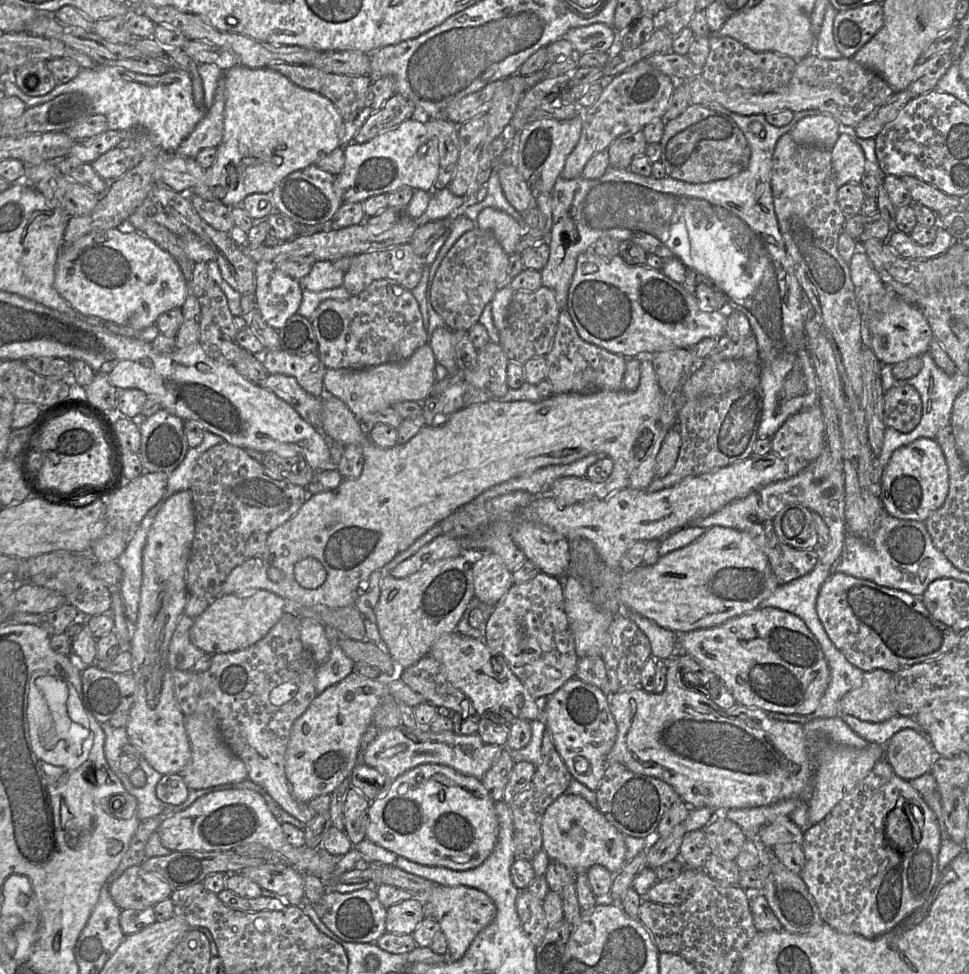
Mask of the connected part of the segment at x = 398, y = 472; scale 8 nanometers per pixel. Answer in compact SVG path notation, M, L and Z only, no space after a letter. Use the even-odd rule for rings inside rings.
M641 357L640 360L640 382L635 391L620 389L590 394L552 394L536 402L491 399L456 411L441 427L425 426L405 444L391 448L374 445L363 429L364 425L345 403L335 396L324 395L322 432L330 442L362 447L364 463L361 474L356 479L343 479L334 490L308 495L295 515L268 533L263 553L245 559L229 573L222 585L221 595L250 596L255 590L264 589L282 597L288 604L328 608L353 605L373 572L384 567L439 522L496 485L550 465L570 464L589 454L611 458L612 480L615 483L628 481L629 484L630 473L639 466L634 459L634 443L643 429L658 420L664 396L651 357ZM308 557L317 559L326 570L324 583L315 589L302 587L294 575L296 563ZM271 567L282 571L280 581L270 580L268 570Z

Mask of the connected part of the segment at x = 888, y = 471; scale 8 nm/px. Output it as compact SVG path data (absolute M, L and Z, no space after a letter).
M918 438L896 449L881 475L881 500L885 511L904 520L925 522L940 508L949 492L949 470L946 457L935 439Z

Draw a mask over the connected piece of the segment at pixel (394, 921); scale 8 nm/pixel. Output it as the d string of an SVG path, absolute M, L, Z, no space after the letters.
M406 899L387 908L385 929L393 934L412 934L424 919L422 902Z

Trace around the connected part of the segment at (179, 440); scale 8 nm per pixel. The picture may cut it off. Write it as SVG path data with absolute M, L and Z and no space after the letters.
M160 409L143 420L139 457L144 472L171 473L184 460L189 445L184 420Z

